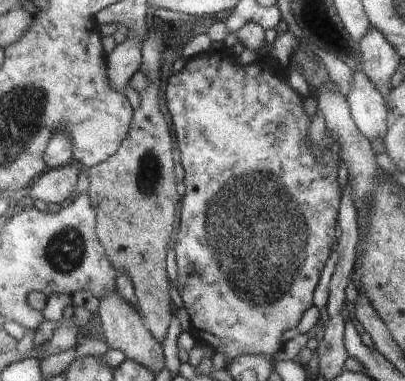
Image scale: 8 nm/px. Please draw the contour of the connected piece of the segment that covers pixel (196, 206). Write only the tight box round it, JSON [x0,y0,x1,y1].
[165,51,342,361]

